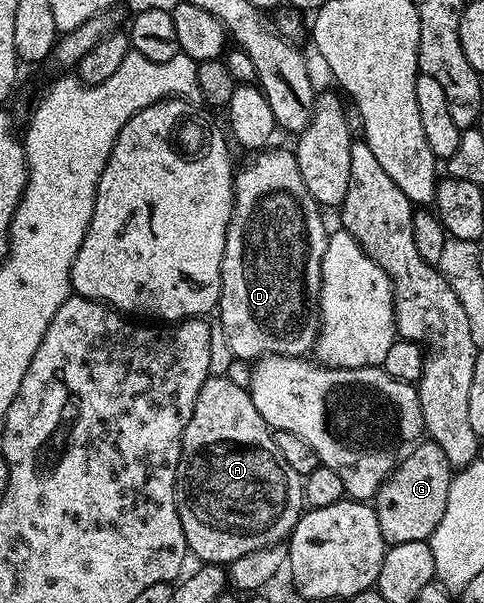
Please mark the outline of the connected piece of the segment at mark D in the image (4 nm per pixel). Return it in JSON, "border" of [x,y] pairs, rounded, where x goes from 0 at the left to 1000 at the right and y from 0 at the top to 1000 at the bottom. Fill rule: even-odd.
{"border":[[[548,245],[525,254],[481,297],[481,357],[469,378],[457,439],[452,537],[469,557],[483,595],[529,597],[545,587],[620,594],[653,575],[663,506],[663,439],[682,383],[671,381],[665,343],[634,318],[618,287],[612,254]]]}

